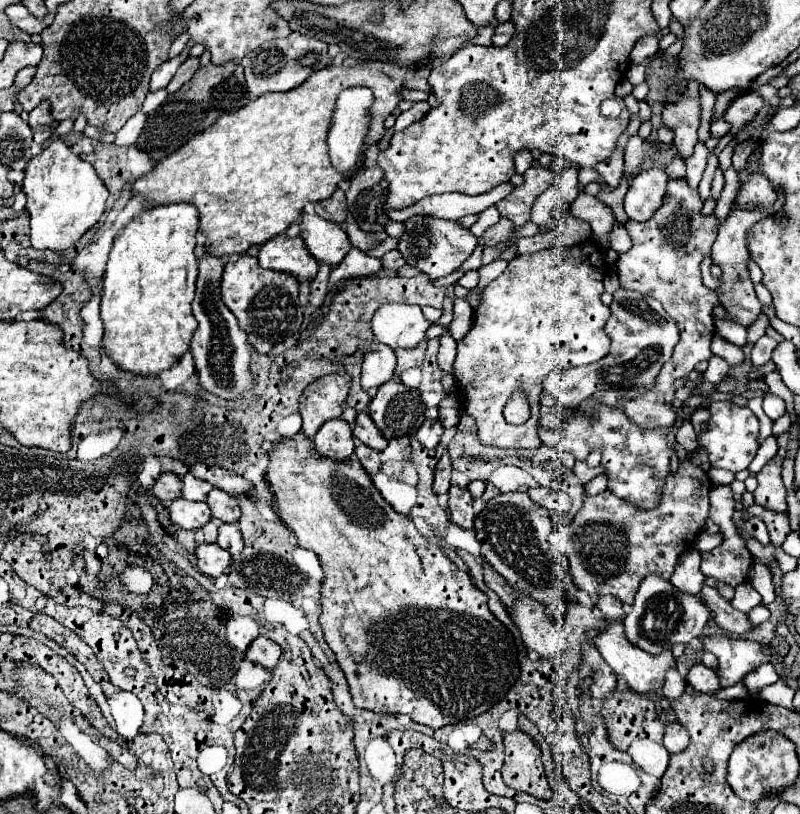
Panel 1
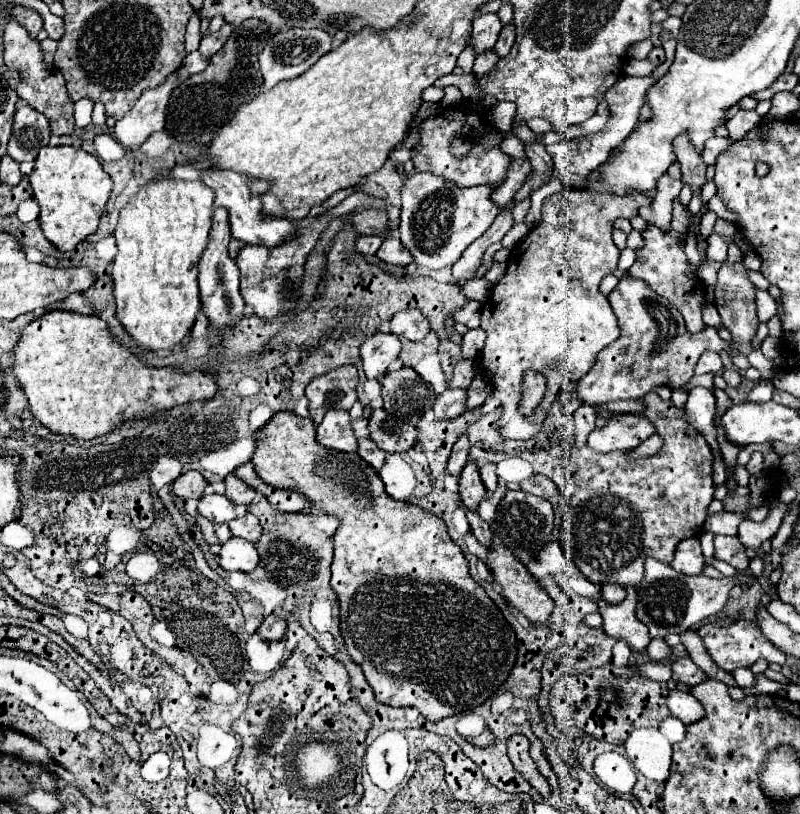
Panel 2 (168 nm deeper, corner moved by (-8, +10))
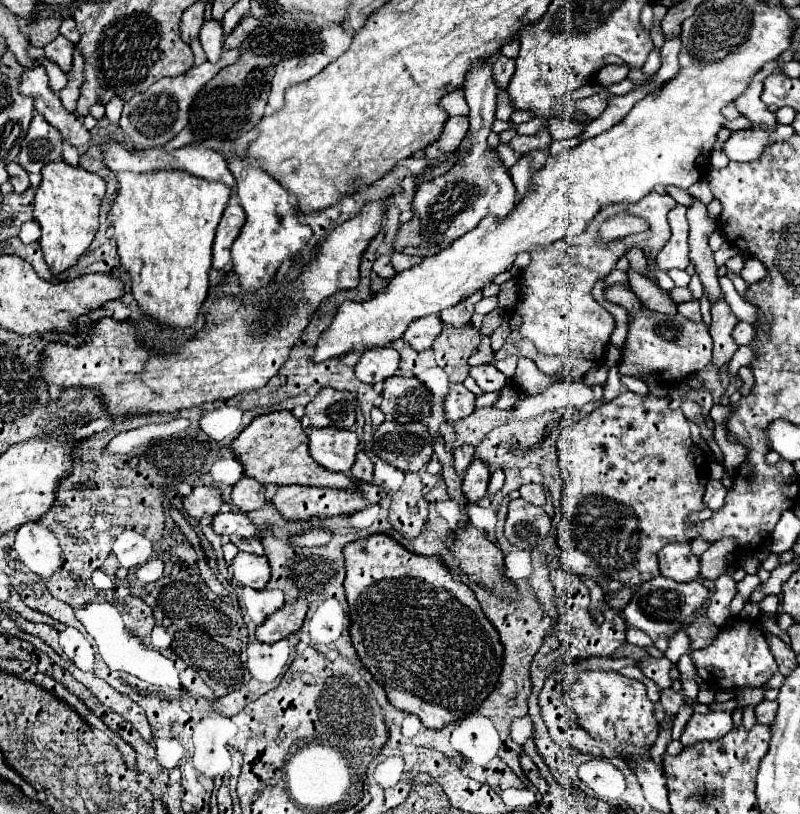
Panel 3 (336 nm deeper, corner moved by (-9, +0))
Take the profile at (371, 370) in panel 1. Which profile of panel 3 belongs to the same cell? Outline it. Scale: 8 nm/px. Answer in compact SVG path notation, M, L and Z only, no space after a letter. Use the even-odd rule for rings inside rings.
M391 346L365 350L355 364L355 376L365 384L387 380L399 368L399 354Z

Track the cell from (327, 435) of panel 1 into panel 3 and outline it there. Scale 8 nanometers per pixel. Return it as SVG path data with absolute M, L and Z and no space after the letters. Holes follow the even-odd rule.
M313 428L309 434L311 458L331 472L347 472L357 454L357 434L341 428Z

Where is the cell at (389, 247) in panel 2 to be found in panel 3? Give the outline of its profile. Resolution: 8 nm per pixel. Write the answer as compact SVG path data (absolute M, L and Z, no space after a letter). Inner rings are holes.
M391 252L389 256L391 256L391 262L393 262L393 266L395 266L397 272L409 270L409 268L417 266L423 260L421 256L411 256L411 254L403 254L403 252Z

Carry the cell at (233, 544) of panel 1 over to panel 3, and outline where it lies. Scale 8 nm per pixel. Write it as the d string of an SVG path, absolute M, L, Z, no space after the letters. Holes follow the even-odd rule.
M231 536L231 542L233 542L239 550L243 550L243 552L251 552L251 554L257 554L257 556L263 556L263 554L265 554L265 552L263 552L263 544L261 544L261 540L257 540L257 538Z

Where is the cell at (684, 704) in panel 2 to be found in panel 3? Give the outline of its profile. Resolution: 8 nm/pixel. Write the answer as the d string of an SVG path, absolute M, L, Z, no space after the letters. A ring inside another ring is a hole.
M711 710L709 714L694 713L681 734L681 744L693 746L695 742L701 740L717 740L725 736L731 728L733 728L731 712Z

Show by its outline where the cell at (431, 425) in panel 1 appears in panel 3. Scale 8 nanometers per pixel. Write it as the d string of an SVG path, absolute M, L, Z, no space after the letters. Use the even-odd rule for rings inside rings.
M449 384L449 394L445 396L445 414L449 422L457 422L475 410L475 394L463 384Z

